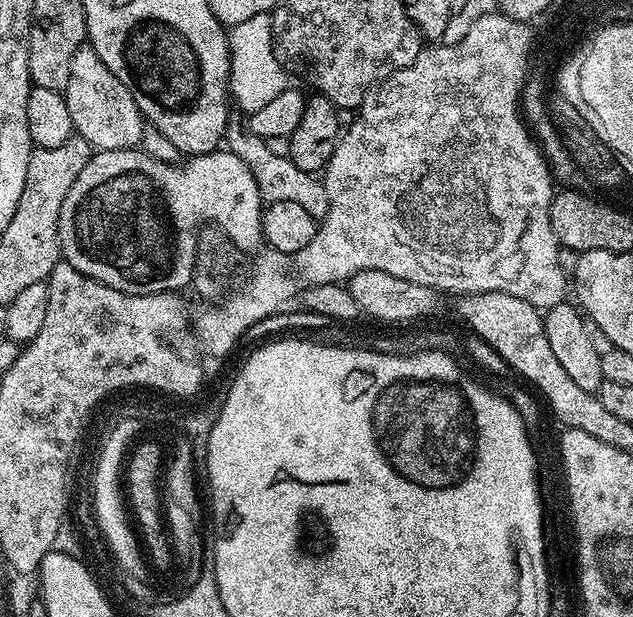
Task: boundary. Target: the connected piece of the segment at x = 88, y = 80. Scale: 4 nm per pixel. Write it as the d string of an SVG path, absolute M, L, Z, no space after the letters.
M88 44L76 50L71 73L63 93L74 131L98 151L138 147L142 143L145 119L125 83L111 74Z

